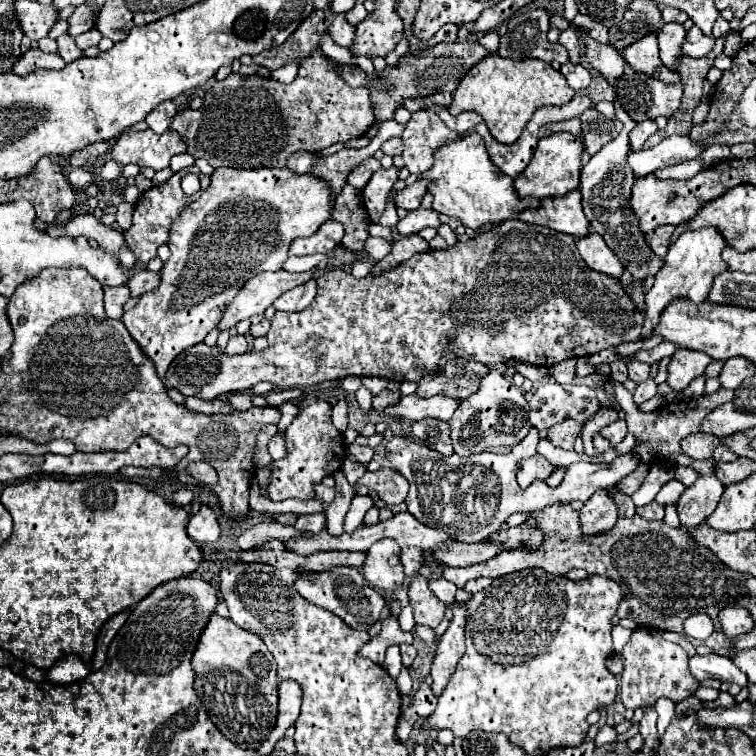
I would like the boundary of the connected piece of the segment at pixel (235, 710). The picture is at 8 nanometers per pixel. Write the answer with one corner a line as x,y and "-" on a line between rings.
211,615
197,651
193,655
197,673
195,691
205,703
211,721
229,741
243,749
257,749
277,721
277,663
257,635
237,627
233,621

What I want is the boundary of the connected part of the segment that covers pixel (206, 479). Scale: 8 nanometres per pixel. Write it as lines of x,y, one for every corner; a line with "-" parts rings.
203,461
201,463
191,463
189,469
191,469
191,475
203,485
213,485
217,481
217,473
209,463
203,463

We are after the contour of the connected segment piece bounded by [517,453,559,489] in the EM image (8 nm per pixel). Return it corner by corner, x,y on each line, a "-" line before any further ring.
533,455
533,457
529,457
529,459
523,459
521,463
519,463
519,467
517,467
517,481
519,481
519,485
521,485
521,489
525,489
525,487
529,487
529,483
533,483
535,479
539,479
539,481
545,481
555,469
559,469
557,465
553,465
553,463
549,463
543,455

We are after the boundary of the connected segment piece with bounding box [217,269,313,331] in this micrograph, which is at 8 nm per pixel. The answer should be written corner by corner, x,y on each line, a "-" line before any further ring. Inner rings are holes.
281,269
275,273
255,275
239,289
237,297
225,309
225,313
217,325
219,331
235,327
237,321
241,321
241,319
249,319
257,313
263,313
279,295
297,287
299,283
305,283
309,277
313,277
313,271
287,273

